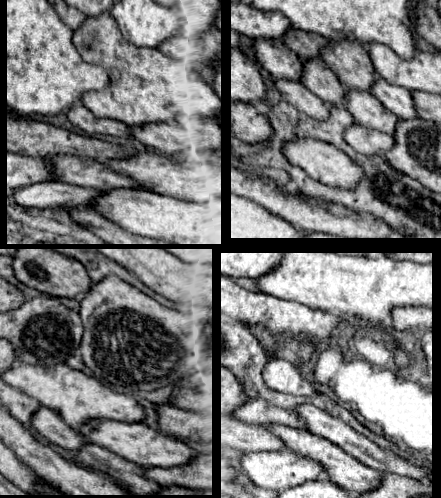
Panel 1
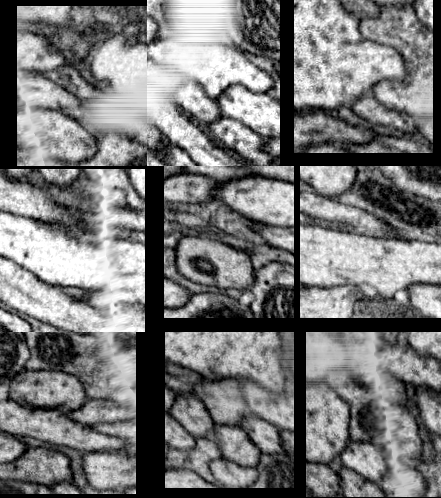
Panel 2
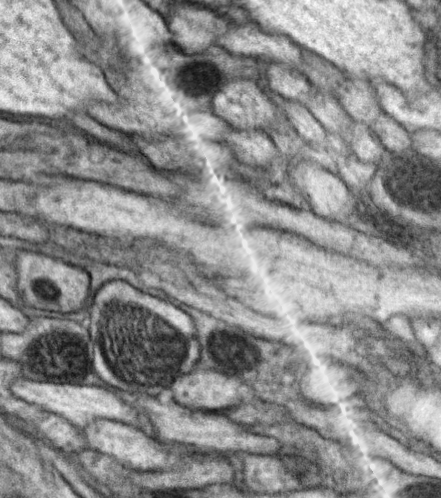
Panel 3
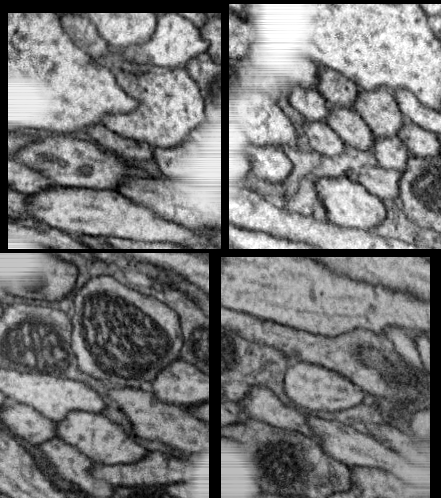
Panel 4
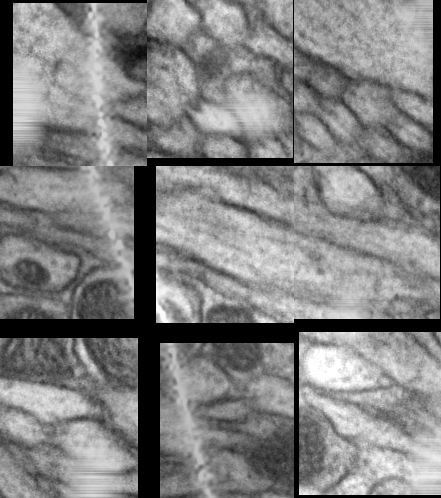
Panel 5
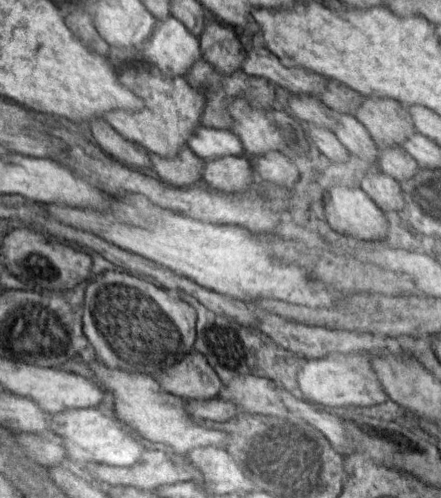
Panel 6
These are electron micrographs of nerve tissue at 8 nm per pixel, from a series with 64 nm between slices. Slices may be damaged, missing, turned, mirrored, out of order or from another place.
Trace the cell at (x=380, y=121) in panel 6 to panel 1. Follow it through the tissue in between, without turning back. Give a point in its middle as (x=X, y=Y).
(x=349, y=62)

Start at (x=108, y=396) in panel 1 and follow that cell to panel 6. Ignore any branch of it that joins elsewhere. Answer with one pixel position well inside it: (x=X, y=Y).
(x=53, y=390)

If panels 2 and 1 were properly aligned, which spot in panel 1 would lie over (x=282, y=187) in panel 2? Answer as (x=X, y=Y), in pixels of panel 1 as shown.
(x=139, y=193)

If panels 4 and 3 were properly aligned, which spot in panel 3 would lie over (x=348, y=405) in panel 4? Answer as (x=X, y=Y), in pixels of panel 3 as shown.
(x=353, y=394)

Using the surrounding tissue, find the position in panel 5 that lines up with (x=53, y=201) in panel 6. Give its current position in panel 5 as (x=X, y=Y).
(x=42, y=207)

